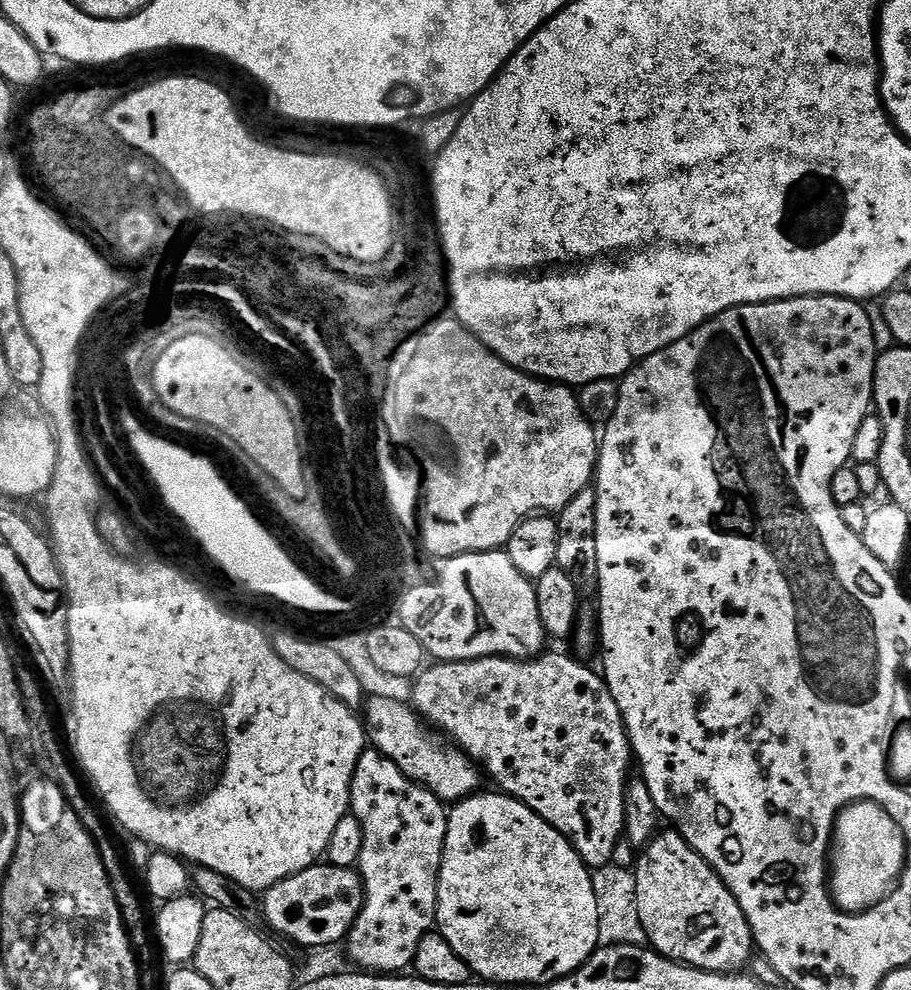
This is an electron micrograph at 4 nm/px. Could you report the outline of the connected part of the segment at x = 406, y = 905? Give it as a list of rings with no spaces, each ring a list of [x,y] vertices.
[[[365,750],[358,758],[358,766],[354,770],[354,778],[350,786],[350,812],[358,818],[362,824],[362,854],[358,871],[361,880],[364,882],[364,905],[346,937],[348,944],[348,956],[353,960],[355,967],[360,970],[375,970],[380,974],[400,974],[411,969],[415,962],[415,952],[419,948],[425,935],[431,933],[436,928],[436,903],[438,902],[438,882],[440,881],[440,867],[444,857],[444,847],[446,846],[446,830],[448,829],[448,813],[445,801],[439,800],[428,788],[422,784],[416,784],[390,758],[386,758],[381,752],[375,750]]]

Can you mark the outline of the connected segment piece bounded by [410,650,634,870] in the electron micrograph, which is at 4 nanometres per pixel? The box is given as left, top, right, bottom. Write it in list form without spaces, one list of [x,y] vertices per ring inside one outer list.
[[[545,651],[535,660],[511,660],[508,656],[487,656],[477,660],[450,660],[447,662],[436,662],[425,667],[415,677],[416,685],[412,688],[411,707],[416,709],[416,715],[427,722],[437,733],[445,732],[447,739],[451,741],[460,751],[465,752],[488,776],[493,780],[495,787],[501,793],[507,794],[520,800],[527,808],[534,810],[554,830],[562,835],[576,847],[576,852],[582,858],[582,862],[589,869],[606,867],[612,863],[612,855],[618,846],[618,842],[624,834],[624,799],[626,798],[626,786],[630,779],[632,764],[634,768],[634,753],[632,745],[628,743],[628,732],[624,729],[624,715],[620,712],[618,702],[608,689],[608,683],[599,671],[591,672],[587,663],[581,662],[575,655],[563,656],[560,652]]]

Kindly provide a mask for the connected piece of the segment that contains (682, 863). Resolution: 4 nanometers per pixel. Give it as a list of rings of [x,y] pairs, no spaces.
[[[664,830],[657,834],[639,853],[634,871],[638,915],[648,935],[648,943],[655,951],[677,964],[701,968],[704,972],[736,974],[749,967],[754,956],[754,941],[746,914],[742,914],[742,906],[738,906],[734,894],[724,885],[720,875],[686,843],[679,832]]]

